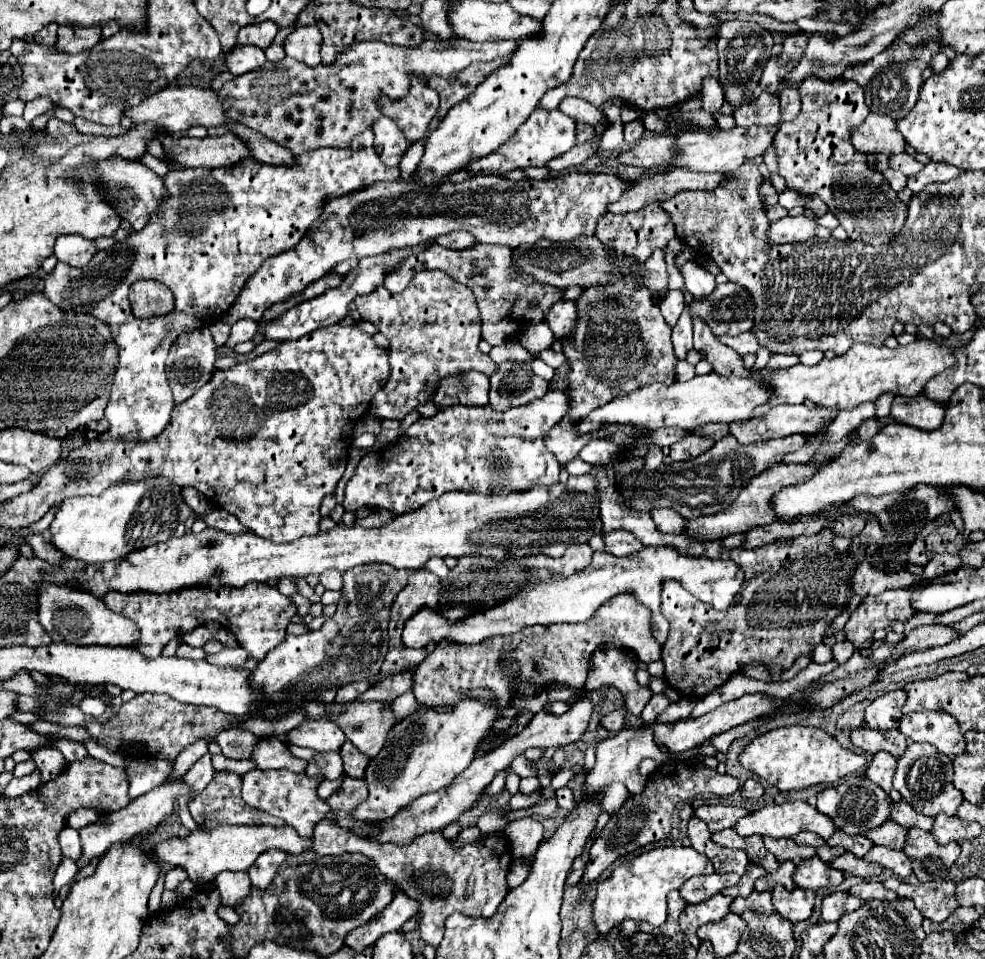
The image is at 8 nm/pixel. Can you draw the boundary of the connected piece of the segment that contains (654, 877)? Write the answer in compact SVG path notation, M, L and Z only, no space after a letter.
M663 847L651 849L629 863L619 865L609 879L597 883L597 897L593 901L593 921L599 933L607 933L611 927L625 919L647 921L661 925L667 919L667 893L679 889L687 879L695 875L715 873L713 861L707 855L697 853L693 847Z

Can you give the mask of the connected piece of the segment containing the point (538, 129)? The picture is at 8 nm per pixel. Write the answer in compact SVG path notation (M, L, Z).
M537 109L533 111L533 115L527 119L527 123L519 129L517 135L513 135L513 139L509 139L503 147L501 153L493 153L481 159L475 159L473 163L465 165L465 171L473 173L473 175L505 175L513 169L523 169L523 167L545 167L551 159L567 153L577 139L577 123L573 123L573 119L569 119L567 115L563 115L559 109L553 111L545 111L545 109Z

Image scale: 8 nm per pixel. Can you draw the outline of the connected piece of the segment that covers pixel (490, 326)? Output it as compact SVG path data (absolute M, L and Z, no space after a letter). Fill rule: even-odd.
M433 243L433 247L427 247L427 251L421 251L421 255L409 255L409 259L405 259L405 263L401 263L401 267L397 267L397 271L393 271L393 275L389 275L389 279L385 279L383 285L391 293L401 293L409 285L409 281L419 271L425 271L425 269L445 271L451 279L455 279L461 285L467 285L473 293L477 293L477 307L483 323L483 339L489 345L501 345L511 333L519 331L523 327L525 313L531 305L539 303L543 313L547 313L549 307L555 301L559 301L563 295L563 291L557 287L537 283L533 281L533 277L517 273L511 263L509 247L483 245L483 243L477 243L477 247L459 249L459 251Z

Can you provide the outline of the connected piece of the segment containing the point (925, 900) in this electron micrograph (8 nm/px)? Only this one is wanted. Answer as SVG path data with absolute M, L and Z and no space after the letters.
M945 881L939 889L901 885L899 895L911 899L915 907L933 921L945 921L959 907L955 899L955 881Z

